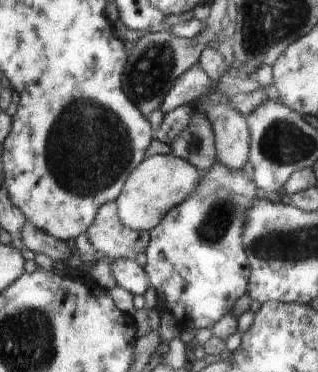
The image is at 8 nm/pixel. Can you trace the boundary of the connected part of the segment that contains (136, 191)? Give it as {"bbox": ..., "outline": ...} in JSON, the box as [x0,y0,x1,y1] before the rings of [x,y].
{"bbox":[117,153,202,232],"outline":[[[172,153],[150,156],[133,170],[123,192],[117,197],[118,214],[122,222],[133,230],[149,232],[155,229],[171,210],[185,202],[201,182],[202,171],[189,161],[185,162],[185,159]]]}

